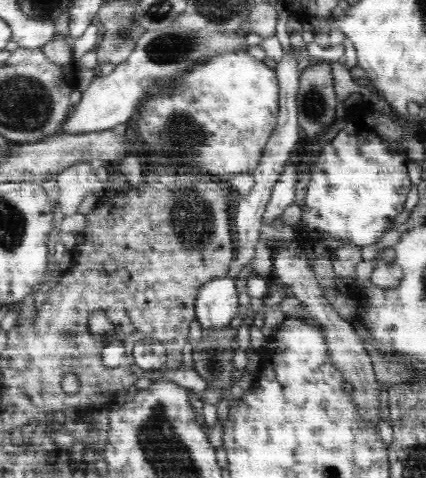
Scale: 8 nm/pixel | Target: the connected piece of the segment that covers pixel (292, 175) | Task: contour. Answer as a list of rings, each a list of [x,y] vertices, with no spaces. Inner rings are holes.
[[[293,164],[285,165],[283,171],[279,174],[276,184],[273,185],[268,206],[266,206],[264,214],[262,214],[263,224],[276,220],[286,206],[294,204],[294,196],[296,196],[294,192],[299,178],[300,172],[296,171],[296,167]]]

